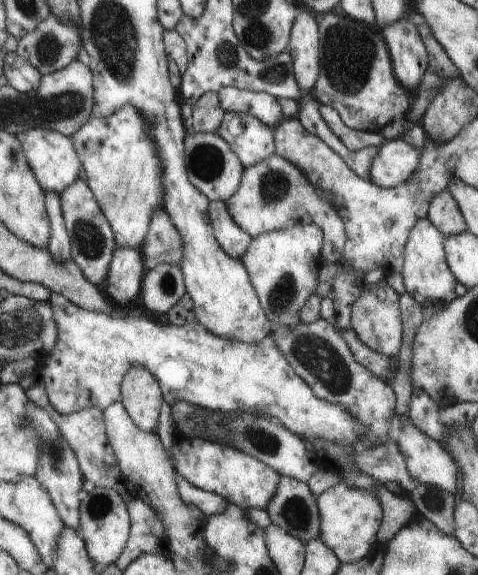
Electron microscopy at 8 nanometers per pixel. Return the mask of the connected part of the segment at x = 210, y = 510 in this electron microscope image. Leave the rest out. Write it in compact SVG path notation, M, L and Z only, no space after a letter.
M177 474L177 478L179 478L179 492L181 492L181 498L185 500L185 504L189 504L189 506L195 506L195 508L199 508L199 510L203 510L207 516L219 516L221 512L227 512L227 508L231 506L231 502L227 500L227 498L223 498L223 496L219 496L219 494L215 494L215 492L207 492L207 490L201 490L201 488L197 488L197 486L193 486L191 482L187 482L185 478L181 478L179 474Z

